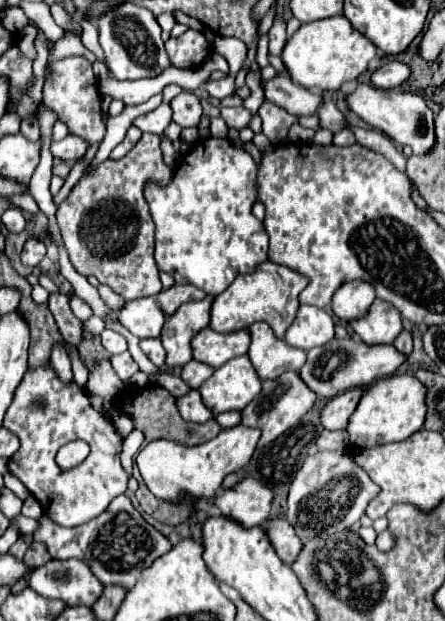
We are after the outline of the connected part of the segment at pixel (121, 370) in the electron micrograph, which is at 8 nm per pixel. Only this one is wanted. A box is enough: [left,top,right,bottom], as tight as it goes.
[111,351,139,381]

